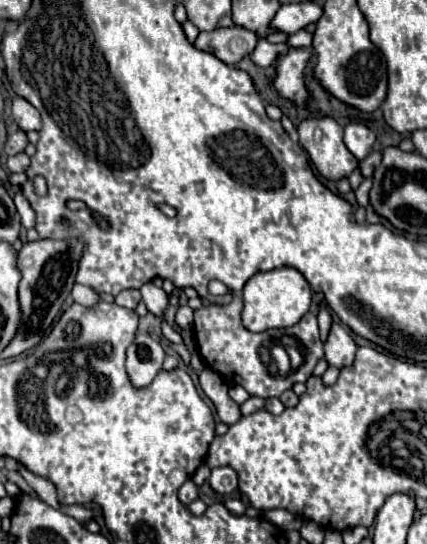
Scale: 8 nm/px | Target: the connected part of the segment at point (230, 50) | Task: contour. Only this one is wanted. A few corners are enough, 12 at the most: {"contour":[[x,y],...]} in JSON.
{"contour":[[243,27],[199,33],[195,47],[235,65],[253,53],[257,33]]}

